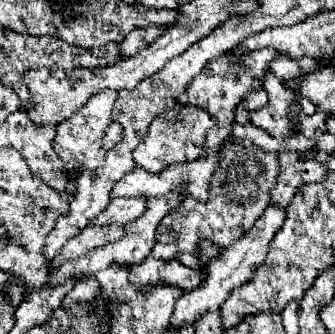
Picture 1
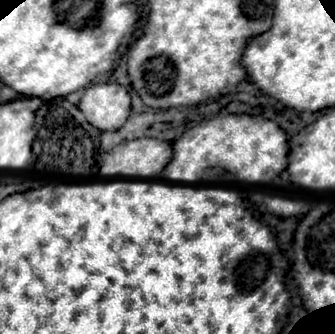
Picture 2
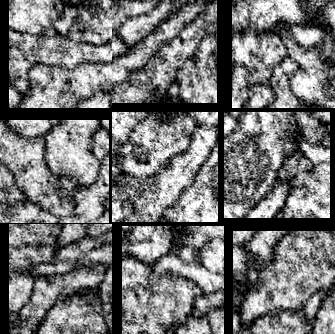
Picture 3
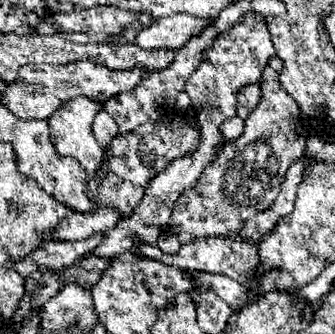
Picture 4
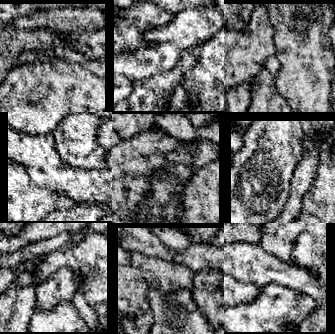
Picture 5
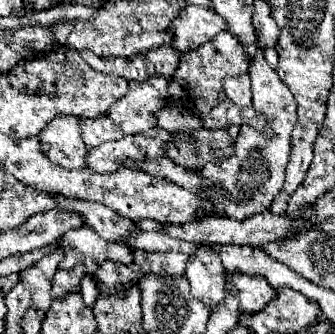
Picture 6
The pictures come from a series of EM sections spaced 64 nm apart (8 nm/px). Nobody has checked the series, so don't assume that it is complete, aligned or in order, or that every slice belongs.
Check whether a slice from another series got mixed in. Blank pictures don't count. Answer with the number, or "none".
2

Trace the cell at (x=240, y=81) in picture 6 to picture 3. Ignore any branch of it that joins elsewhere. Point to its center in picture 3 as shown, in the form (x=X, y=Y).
(x=260, y=97)

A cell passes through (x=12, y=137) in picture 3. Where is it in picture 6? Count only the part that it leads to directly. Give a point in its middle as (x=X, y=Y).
(x=138, y=197)

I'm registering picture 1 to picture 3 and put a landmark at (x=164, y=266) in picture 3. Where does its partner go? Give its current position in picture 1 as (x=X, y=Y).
(x=151, y=263)

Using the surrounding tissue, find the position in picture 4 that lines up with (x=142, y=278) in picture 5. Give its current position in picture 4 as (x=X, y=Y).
(x=139, y=276)

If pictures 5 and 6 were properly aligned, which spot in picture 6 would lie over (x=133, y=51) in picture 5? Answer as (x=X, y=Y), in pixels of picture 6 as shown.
(x=133, y=48)

